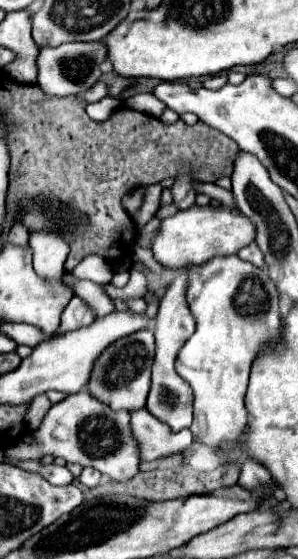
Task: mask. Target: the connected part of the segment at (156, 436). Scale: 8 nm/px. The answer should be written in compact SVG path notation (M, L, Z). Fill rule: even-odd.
M146 408L132 410L132 432L140 446L142 460L156 460L174 452L184 452L192 444L192 430L186 428L178 434L170 432L170 428L148 414Z

